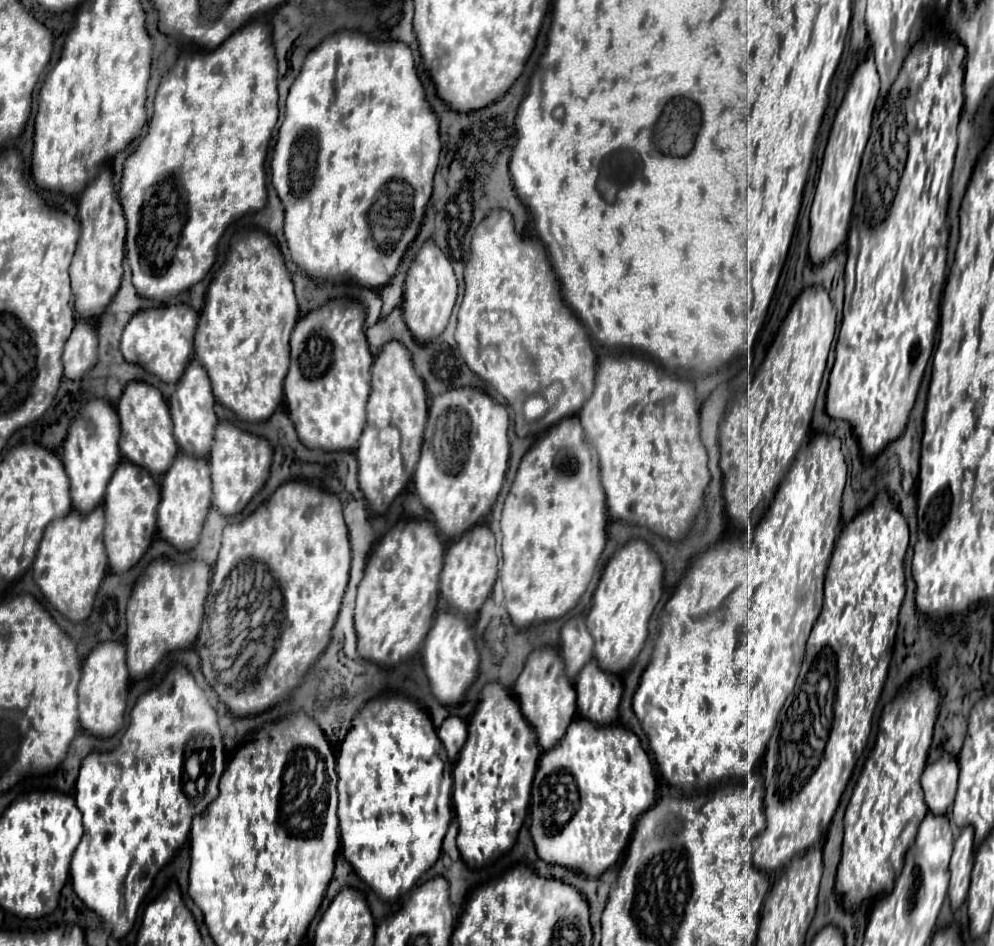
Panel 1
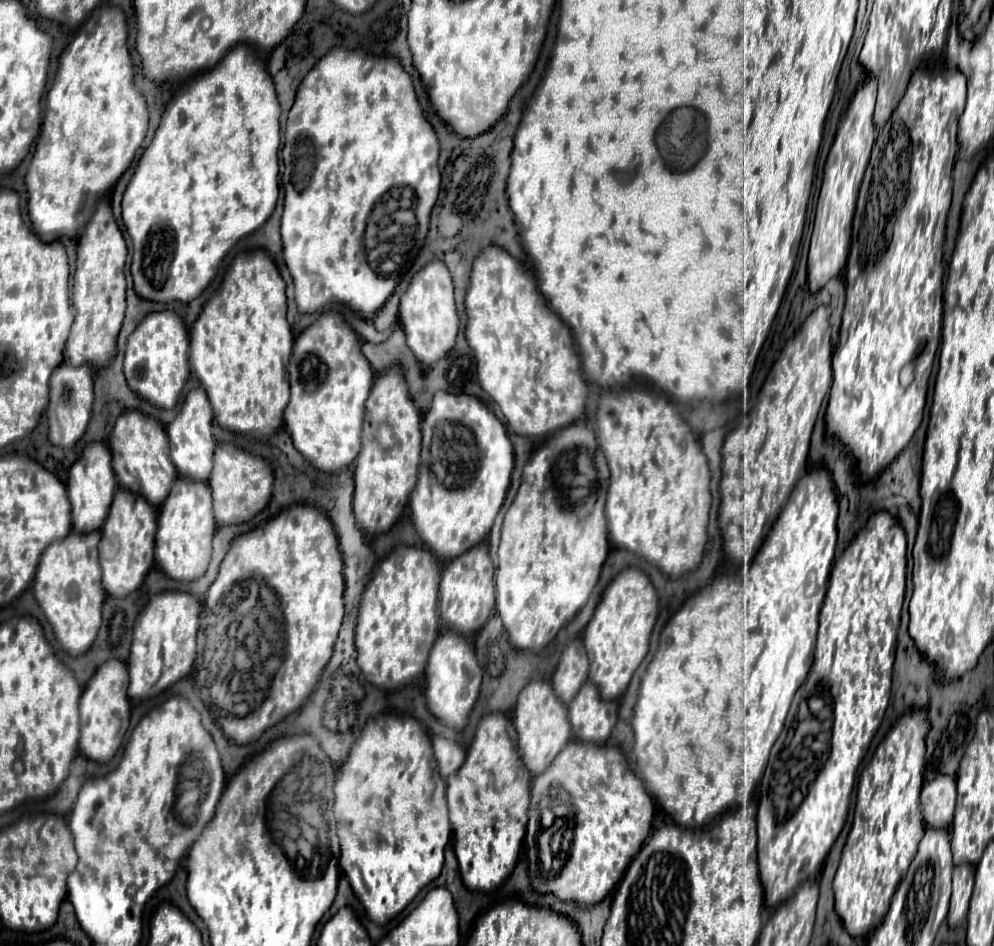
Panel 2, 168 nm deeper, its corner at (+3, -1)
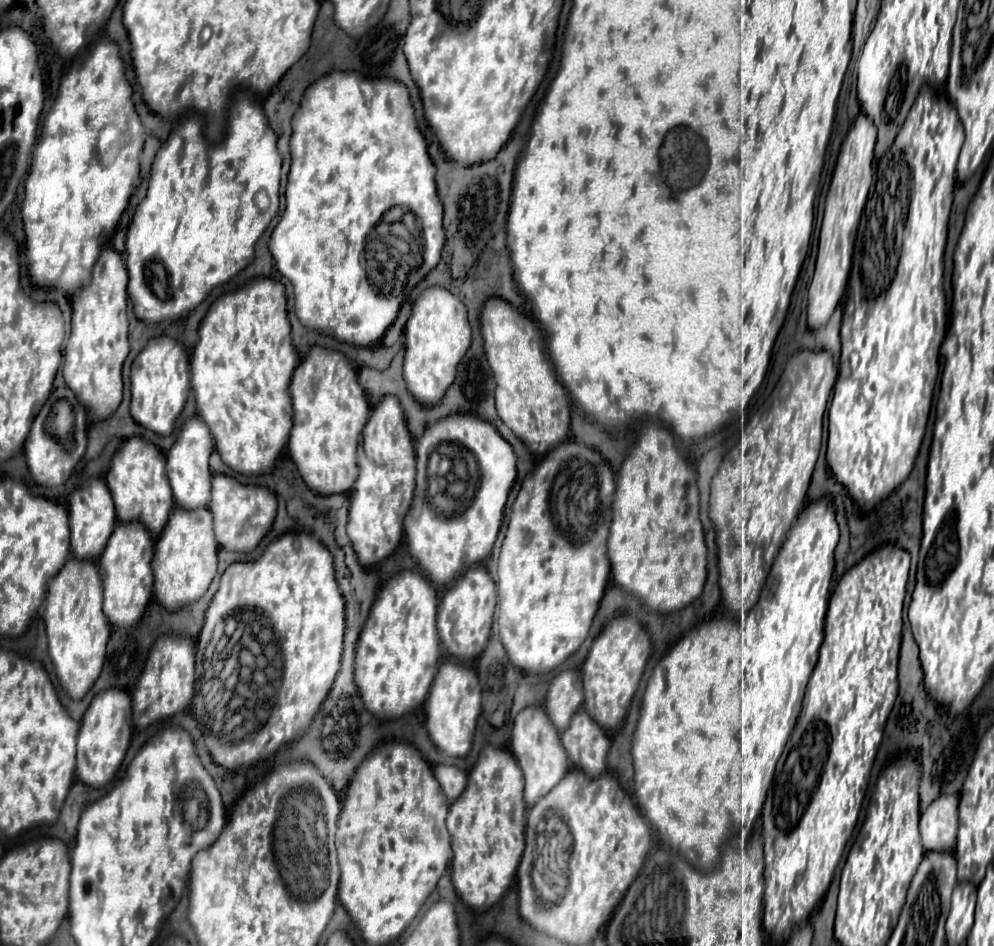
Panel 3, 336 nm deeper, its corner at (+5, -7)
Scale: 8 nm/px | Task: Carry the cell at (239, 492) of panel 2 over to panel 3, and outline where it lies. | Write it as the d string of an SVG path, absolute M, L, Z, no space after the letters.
M214 472L208 508L214 514L214 532L220 546L236 552L252 552L274 522L276 496L266 486L246 486L228 474Z

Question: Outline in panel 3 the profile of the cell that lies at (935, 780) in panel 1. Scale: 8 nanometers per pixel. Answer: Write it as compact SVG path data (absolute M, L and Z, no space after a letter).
M938 796L920 816L920 834L926 850L954 850L958 830L958 796Z

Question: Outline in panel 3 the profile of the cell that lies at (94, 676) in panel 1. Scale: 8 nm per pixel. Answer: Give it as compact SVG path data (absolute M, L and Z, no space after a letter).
M108 688L104 692L98 692L88 710L82 716L80 732L78 732L78 756L76 756L76 778L80 778L84 784L100 788L108 784L120 762L126 756L128 744L132 736L132 702L130 694L122 688Z

